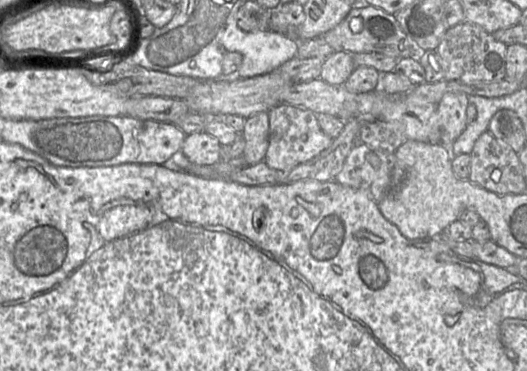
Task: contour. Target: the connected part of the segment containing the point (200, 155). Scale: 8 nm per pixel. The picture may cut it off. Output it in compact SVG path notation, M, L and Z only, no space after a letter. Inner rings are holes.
M206 132L186 135L180 155L197 165L213 165L221 161L221 144Z

